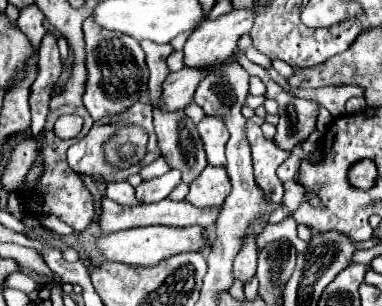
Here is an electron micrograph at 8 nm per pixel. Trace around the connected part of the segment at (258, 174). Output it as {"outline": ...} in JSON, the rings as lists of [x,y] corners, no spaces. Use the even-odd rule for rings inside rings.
{"outline":[[[250,119],[246,121],[246,134],[252,148],[256,184],[266,192],[268,200],[282,202],[282,182],[276,176],[276,170],[290,156],[290,152],[278,148],[272,140],[264,138],[260,126]]]}

